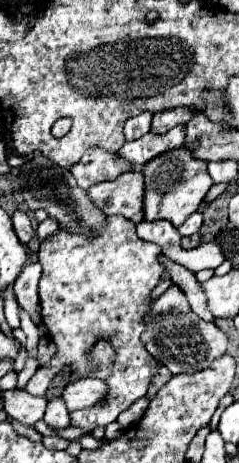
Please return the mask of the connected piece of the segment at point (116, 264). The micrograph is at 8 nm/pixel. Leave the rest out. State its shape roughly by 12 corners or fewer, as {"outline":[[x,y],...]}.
{"outline":[[122,215],[40,241],[42,323],[56,353],[24,391],[96,375],[92,431],[146,395],[160,247]]}

